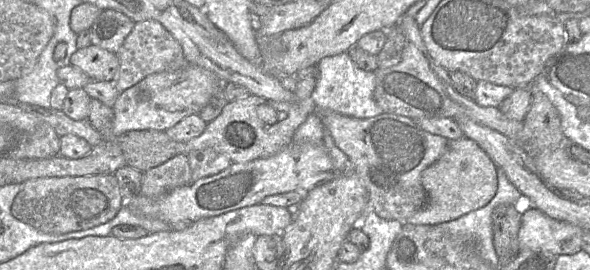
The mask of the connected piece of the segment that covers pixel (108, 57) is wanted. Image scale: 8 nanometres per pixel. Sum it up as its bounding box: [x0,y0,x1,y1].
[70,44,119,81]

